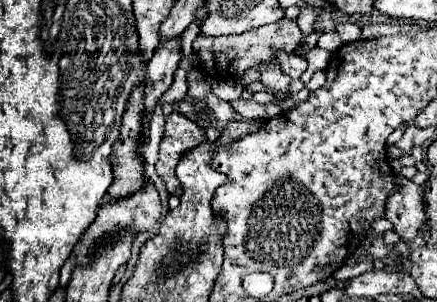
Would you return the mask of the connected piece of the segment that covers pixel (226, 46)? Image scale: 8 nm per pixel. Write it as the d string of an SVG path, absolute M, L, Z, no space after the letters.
M283 18L281 22L269 24L269 26L261 26L257 30L249 30L245 34L239 36L197 36L193 42L193 52L197 54L200 60L200 66L205 75L209 77L221 78L221 80L247 72L249 68L261 66L259 70L259 82L265 86L275 86L275 94L283 96L289 88L291 78L287 74L281 72L279 66L271 66L271 64L279 64L275 54L277 50L291 54L297 48L297 42L301 38L301 30L297 26L295 20Z

